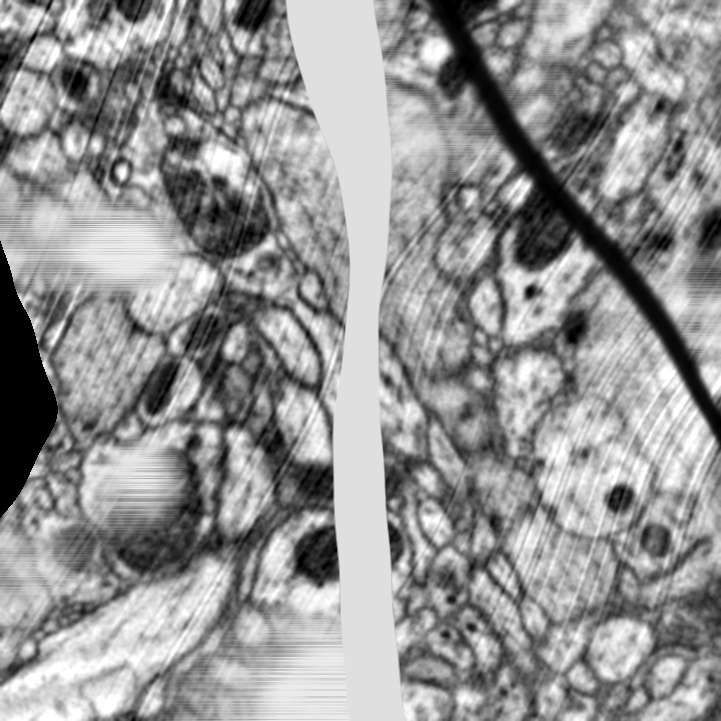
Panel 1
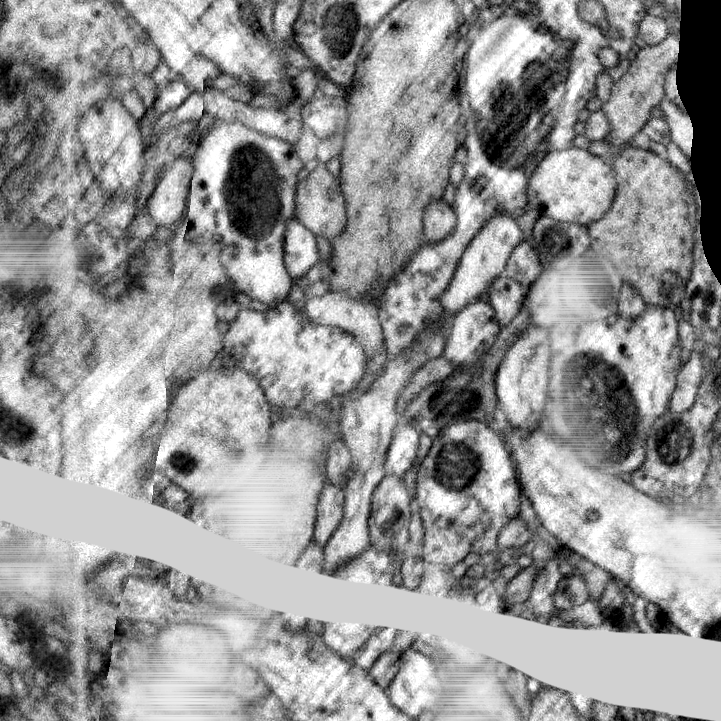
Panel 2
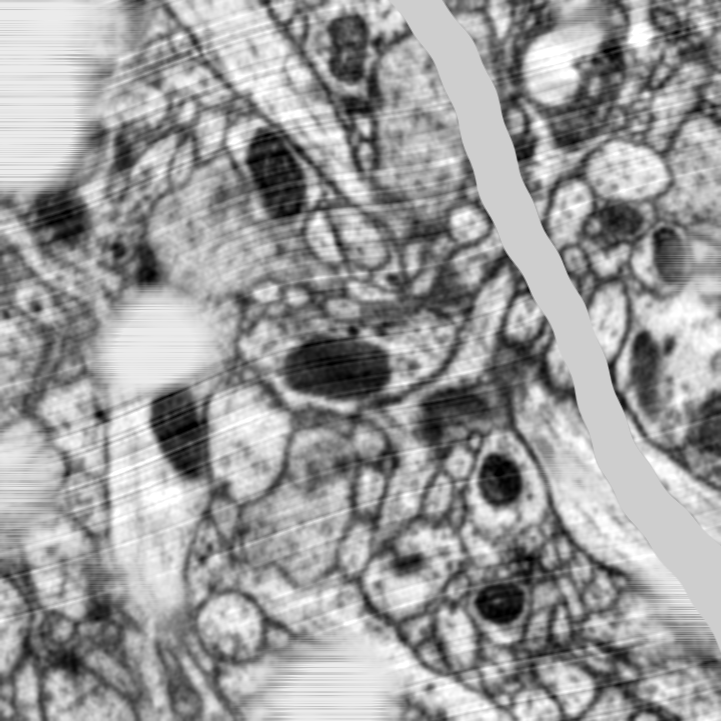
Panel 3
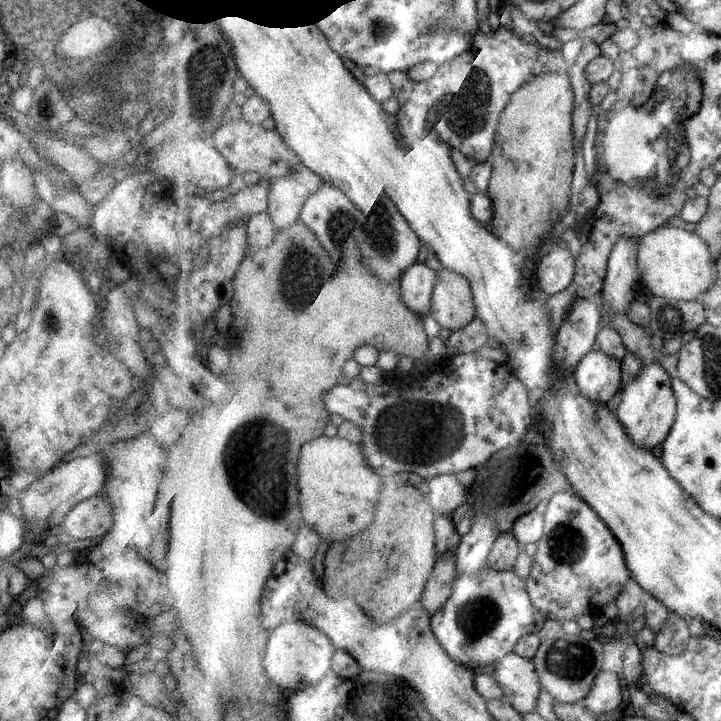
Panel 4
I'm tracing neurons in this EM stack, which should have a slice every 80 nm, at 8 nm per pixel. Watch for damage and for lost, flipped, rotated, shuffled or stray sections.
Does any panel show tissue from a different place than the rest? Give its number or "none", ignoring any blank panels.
none

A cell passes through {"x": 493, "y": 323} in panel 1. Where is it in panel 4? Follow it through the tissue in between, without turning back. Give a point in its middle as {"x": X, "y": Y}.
{"x": 417, "y": 283}

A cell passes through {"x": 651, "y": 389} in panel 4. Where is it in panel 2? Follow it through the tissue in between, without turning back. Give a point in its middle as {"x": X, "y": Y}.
{"x": 523, "y": 387}

